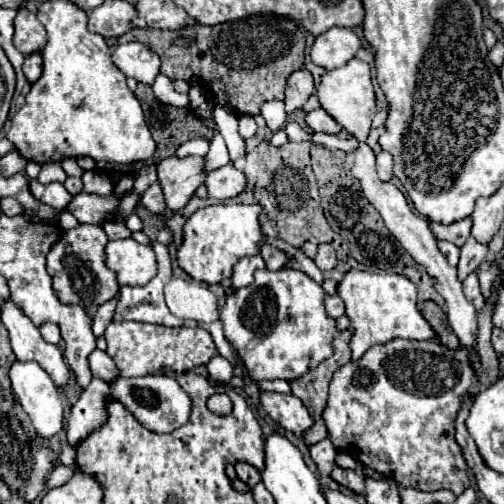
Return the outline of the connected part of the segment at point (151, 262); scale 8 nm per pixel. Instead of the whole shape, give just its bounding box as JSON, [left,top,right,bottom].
[106,238,156,286]

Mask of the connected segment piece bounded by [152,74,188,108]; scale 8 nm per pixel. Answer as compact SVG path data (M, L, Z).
M160 74L156 78L156 82L152 84L152 90L154 90L154 96L158 102L162 104L168 104L168 106L188 106L188 96L186 94L180 94L174 90L174 84L170 78L166 78L164 74Z

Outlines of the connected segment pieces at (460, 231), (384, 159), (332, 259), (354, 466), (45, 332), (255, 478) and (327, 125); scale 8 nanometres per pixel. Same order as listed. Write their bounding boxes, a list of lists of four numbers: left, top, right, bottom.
[[430,218,472,246],[376,152,394,182],[316,246,336,272],[336,452,362,470],[38,322,60,344],[236,462,262,488],[306,108,342,134]]

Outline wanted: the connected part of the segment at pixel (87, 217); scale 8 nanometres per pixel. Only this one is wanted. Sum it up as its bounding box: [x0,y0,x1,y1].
[66,194,118,224]

